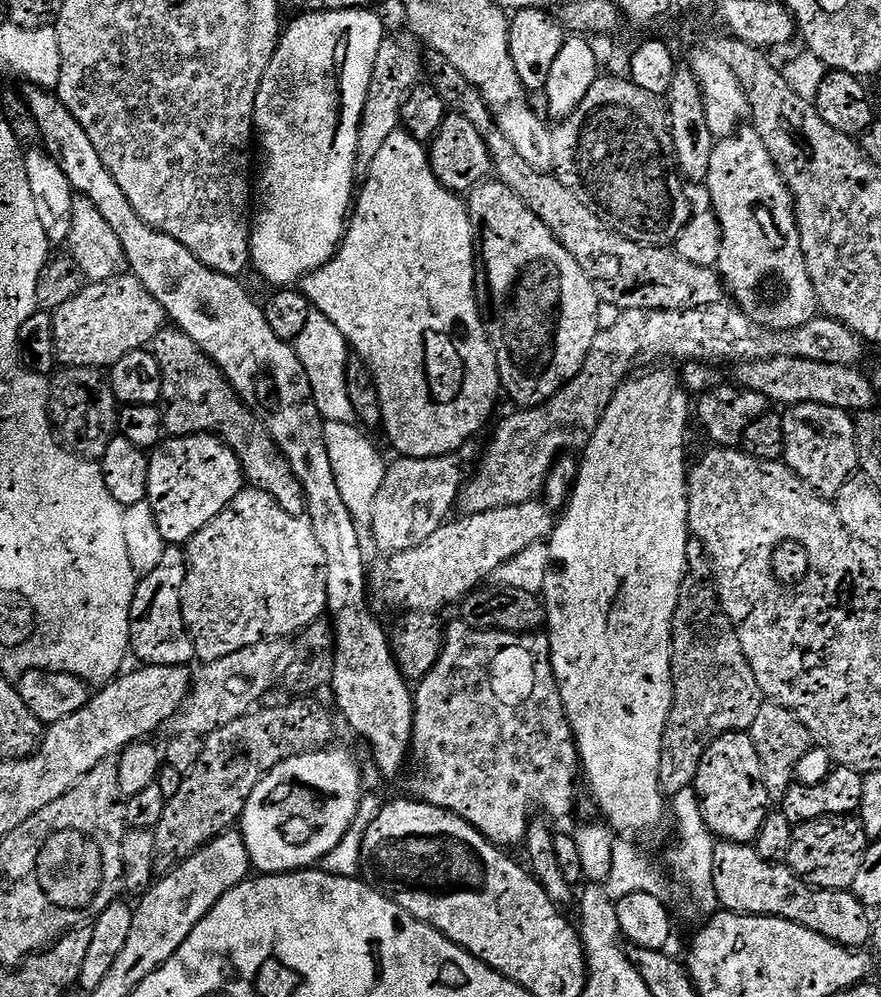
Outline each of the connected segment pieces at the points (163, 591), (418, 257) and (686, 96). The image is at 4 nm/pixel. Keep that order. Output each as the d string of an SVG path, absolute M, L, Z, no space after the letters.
M168 546L164 549L158 576L160 585L148 604L148 613L144 621L137 623L134 628L134 644L149 656L151 663L166 668L177 668L189 665L196 657L196 644L184 623L182 605L180 602L180 587L184 585L186 569L186 552L180 546Z
M407 131L392 132L380 148L371 153L370 159L372 165L368 168L368 177L364 185L359 185L354 211L347 221L344 239L336 255L321 271L304 277L302 291L311 307L324 314L336 327L338 306L346 308L346 334L440 332L440 418L424 418L424 430L389 430L386 436L404 458L448 458L471 436L479 434L480 427L487 422L496 404L498 393L498 356L493 341L491 344L484 337L484 328L480 325L480 308L476 305L478 240L475 235L472 237L474 221L468 215L465 201L455 191L445 188L432 173L425 145Z
M677 61L666 97L670 146L674 155L674 166L680 178L687 183L700 185L707 181L710 158L716 144L708 128L702 89L689 61Z

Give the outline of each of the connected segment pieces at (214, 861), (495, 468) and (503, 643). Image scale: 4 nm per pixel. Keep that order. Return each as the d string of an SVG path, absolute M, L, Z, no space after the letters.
M221 834L211 844L205 844L199 852L179 865L173 871L176 872L173 876L166 877L160 885L157 883L151 889L153 892L141 902L140 909L135 909L130 938L122 950L128 960L132 960L132 956L140 956L139 972L132 972L132 976L138 977L140 981L145 980L175 954L192 933L192 927L230 891L228 872L232 872L232 885L235 888L243 880L249 879L250 861L241 837L228 835L232 834Z
M640 309L624 314L615 323L597 331L582 370L557 396L538 408L516 410L497 426L476 477L473 480L471 477L460 489L458 508L464 511L465 517L484 516L487 512L535 501L556 459L563 452L588 447L614 394L628 383L635 368L651 369L655 365L652 363L663 356L679 362L695 358L700 344L696 344L696 332L692 332L692 320L688 320L688 316L640 316Z
M463 619L447 625L444 648L436 665L429 670L424 679L415 685L415 716L412 726L412 747L414 760L420 763L420 792L423 803L433 804L436 808L445 808L456 816L461 816L467 824L474 826L491 844L518 845L525 839L529 821L537 810L543 810L553 818L568 816L576 804L576 776L581 775L580 752L577 737L573 736L568 718L564 714L564 705L560 702L558 681L552 670L552 657L548 647L548 637L544 634L517 634L514 632L498 632L473 626Z

